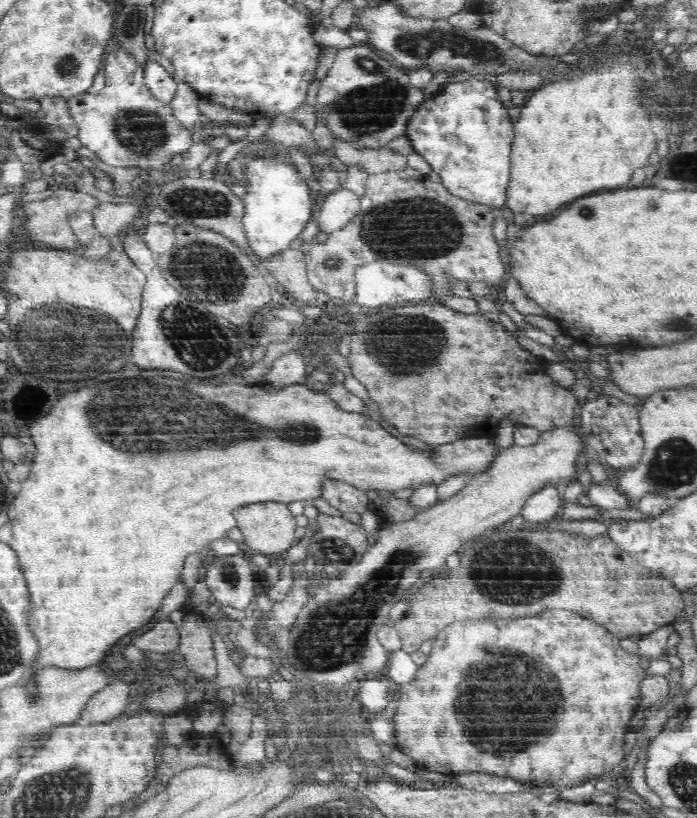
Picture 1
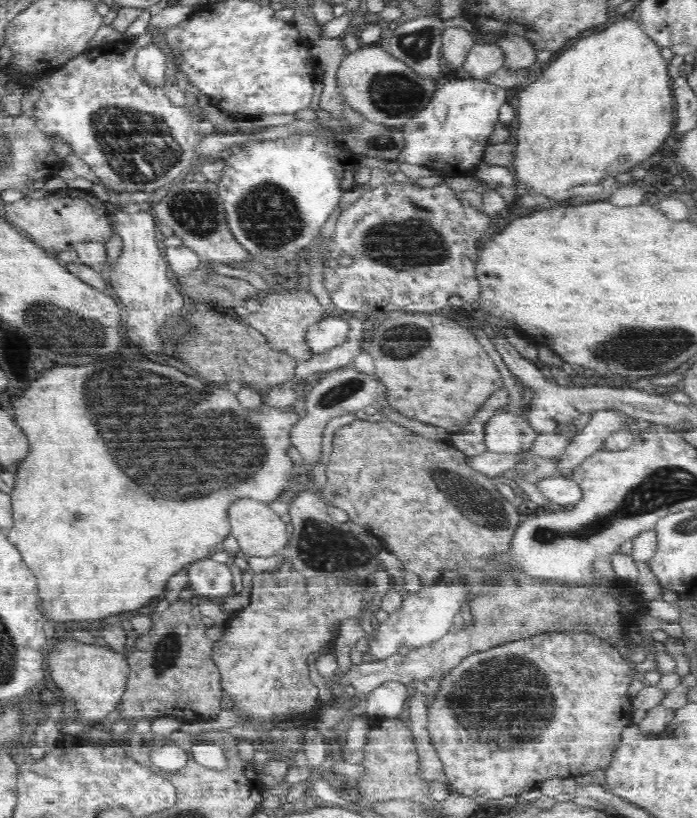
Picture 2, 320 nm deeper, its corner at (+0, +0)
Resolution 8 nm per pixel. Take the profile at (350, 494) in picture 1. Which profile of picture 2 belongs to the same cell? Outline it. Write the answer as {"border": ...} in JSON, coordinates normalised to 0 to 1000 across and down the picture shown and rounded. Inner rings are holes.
{"border":[[[491,450],[479,454],[472,454],[465,457],[465,462],[459,463],[453,469],[449,469],[443,479],[439,482],[436,490],[438,504],[432,513],[419,527],[419,542],[425,550],[430,554],[436,565],[446,575],[456,570],[465,560],[462,555],[462,528],[468,520],[481,510],[499,507],[522,501],[529,494],[538,494],[541,487],[547,484],[545,468],[511,451]]]}

